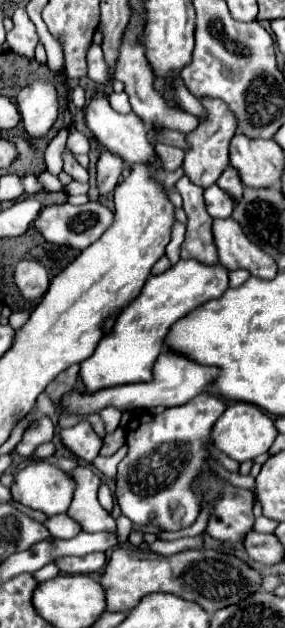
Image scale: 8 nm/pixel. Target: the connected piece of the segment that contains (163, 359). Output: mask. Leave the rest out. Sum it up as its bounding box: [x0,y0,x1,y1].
[61,348,219,414]

